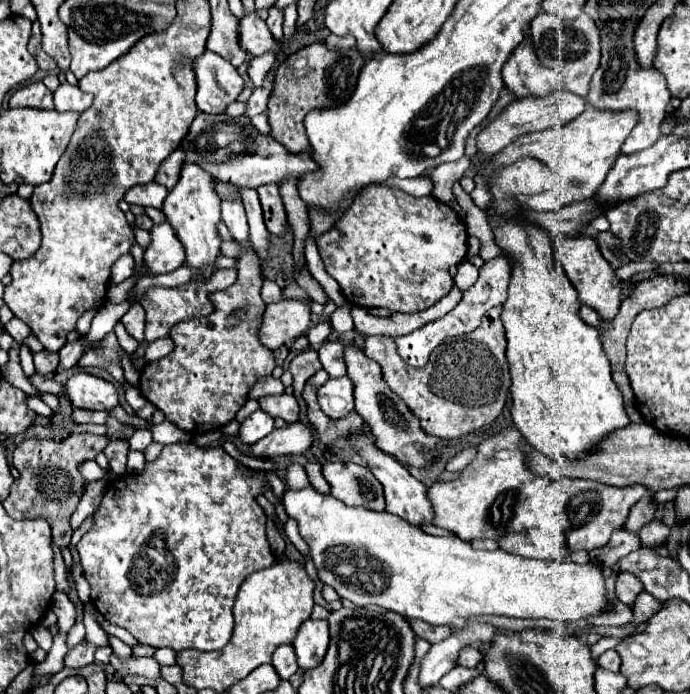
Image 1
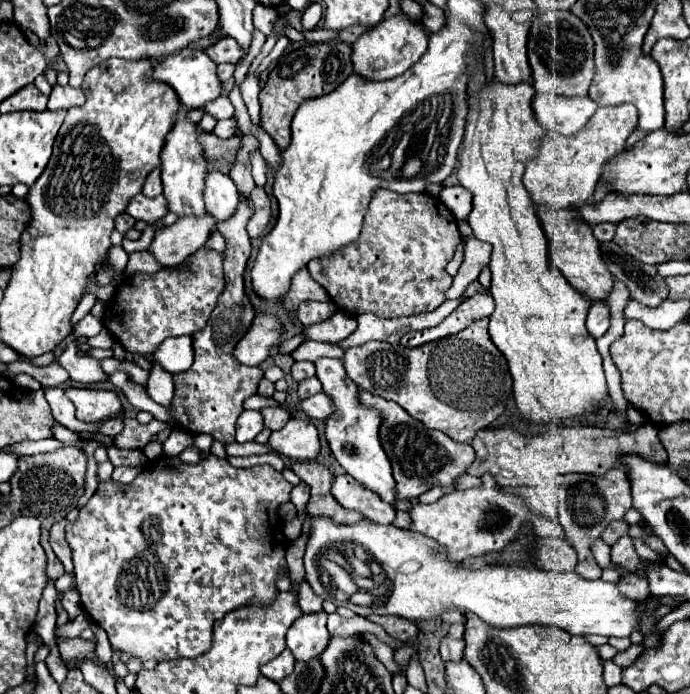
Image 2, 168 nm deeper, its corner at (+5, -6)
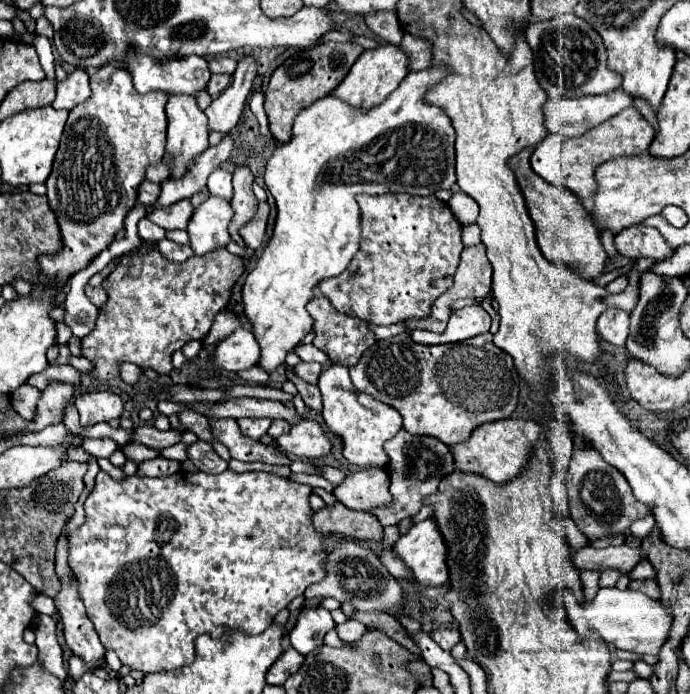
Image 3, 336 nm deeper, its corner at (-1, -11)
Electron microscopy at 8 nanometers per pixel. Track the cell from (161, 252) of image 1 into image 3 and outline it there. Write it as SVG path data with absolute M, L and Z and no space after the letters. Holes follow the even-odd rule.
M210 195L192 215L188 223L190 247L196 255L206 255L208 251L226 247L230 243L228 223L230 223L230 203Z

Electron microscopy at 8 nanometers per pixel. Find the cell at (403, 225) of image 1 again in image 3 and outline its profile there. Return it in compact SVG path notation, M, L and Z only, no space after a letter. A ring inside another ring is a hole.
M358 195L356 201L362 211L362 247L344 273L332 279L322 279L318 283L318 289L340 313L358 317L374 325L394 325L408 319L426 319L430 315L432 303L454 285L454 273L464 249L460 241L462 225L454 219L450 207L434 195Z

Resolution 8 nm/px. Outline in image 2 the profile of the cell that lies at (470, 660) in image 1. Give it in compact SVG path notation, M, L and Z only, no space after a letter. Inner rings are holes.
M444 636L440 640L440 656L442 656L444 662L460 660L462 658L462 650L464 650L464 640L454 640L450 636Z

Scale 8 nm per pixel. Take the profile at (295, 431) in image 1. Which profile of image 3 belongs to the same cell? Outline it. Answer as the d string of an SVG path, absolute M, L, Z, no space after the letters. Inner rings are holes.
M300 419L300 423L292 425L286 435L280 435L276 443L286 455L298 459L320 459L332 449L324 429L312 419Z

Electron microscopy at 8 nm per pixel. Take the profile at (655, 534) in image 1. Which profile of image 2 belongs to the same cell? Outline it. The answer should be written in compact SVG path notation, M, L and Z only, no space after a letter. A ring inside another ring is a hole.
M622 536L616 544L612 544L610 558L612 558L614 566L620 566L628 572L636 572L636 566L640 566L640 562L642 562L642 558L636 554L636 550L632 546L630 536Z

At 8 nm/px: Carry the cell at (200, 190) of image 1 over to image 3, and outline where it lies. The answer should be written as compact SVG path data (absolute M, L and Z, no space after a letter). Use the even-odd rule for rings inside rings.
M170 95L166 105L168 115L168 141L166 141L166 155L168 155L168 167L170 167L170 179L180 179L186 175L188 167L196 161L202 151L208 149L208 119L204 111L198 109L196 97L192 95Z

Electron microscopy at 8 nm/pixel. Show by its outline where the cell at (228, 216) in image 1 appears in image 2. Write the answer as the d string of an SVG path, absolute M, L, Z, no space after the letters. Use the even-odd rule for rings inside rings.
M208 172L204 186L204 202L206 210L216 218L216 222L228 220L238 206L238 190L232 178L220 172Z

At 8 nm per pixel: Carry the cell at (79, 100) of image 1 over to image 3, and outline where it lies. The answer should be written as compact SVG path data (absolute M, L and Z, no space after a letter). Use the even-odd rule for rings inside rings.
M74 69L66 81L56 85L56 99L52 103L54 109L72 109L84 103L90 97L88 73L82 69Z

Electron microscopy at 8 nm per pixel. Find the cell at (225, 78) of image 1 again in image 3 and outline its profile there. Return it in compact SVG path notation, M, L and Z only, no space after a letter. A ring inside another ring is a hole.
M130 55L124 67L132 73L134 85L138 93L164 91L164 93L182 93L182 95L198 95L208 89L208 81L212 77L208 69L208 61L204 57L182 57L182 59L164 59L158 63L156 59L146 59L144 55Z

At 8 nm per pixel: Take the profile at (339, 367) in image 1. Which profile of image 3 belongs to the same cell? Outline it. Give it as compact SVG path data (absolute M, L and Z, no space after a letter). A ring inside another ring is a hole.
M344 365L324 369L320 373L318 387L324 399L324 421L328 429L342 439L342 455L360 469L386 469L390 457L384 451L384 443L402 429L402 415L394 407L356 391L350 381L348 367Z

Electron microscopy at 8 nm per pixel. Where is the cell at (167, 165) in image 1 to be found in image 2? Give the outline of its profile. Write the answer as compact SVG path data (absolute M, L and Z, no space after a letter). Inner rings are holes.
M158 168L148 174L142 192L144 192L144 196L158 196L158 194L162 194L162 182L160 182L160 170Z

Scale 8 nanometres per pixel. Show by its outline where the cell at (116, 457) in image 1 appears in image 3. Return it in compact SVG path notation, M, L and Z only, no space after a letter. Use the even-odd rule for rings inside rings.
M156 457L156 459L148 459L138 463L138 475L146 475L146 477L160 477L160 475L172 475L180 471L180 463L172 461L172 459L164 459L164 457Z

